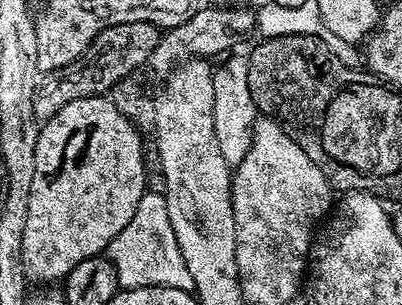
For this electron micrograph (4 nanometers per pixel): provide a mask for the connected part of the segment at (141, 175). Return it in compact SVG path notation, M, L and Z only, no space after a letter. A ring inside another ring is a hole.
M109 95L85 96L76 98L76 102L68 102L60 114L51 120L45 121L39 127L38 141L36 142L36 175L32 177L32 194L28 198L28 223L24 226L24 270L31 281L39 280L42 284L50 284L53 280L65 281L66 276L80 262L93 256L101 256L109 249L112 238L132 222L132 214L136 214L136 206L140 206L140 198L146 191L146 152L142 148L143 137L134 127L128 117L120 112L118 107L110 101Z

